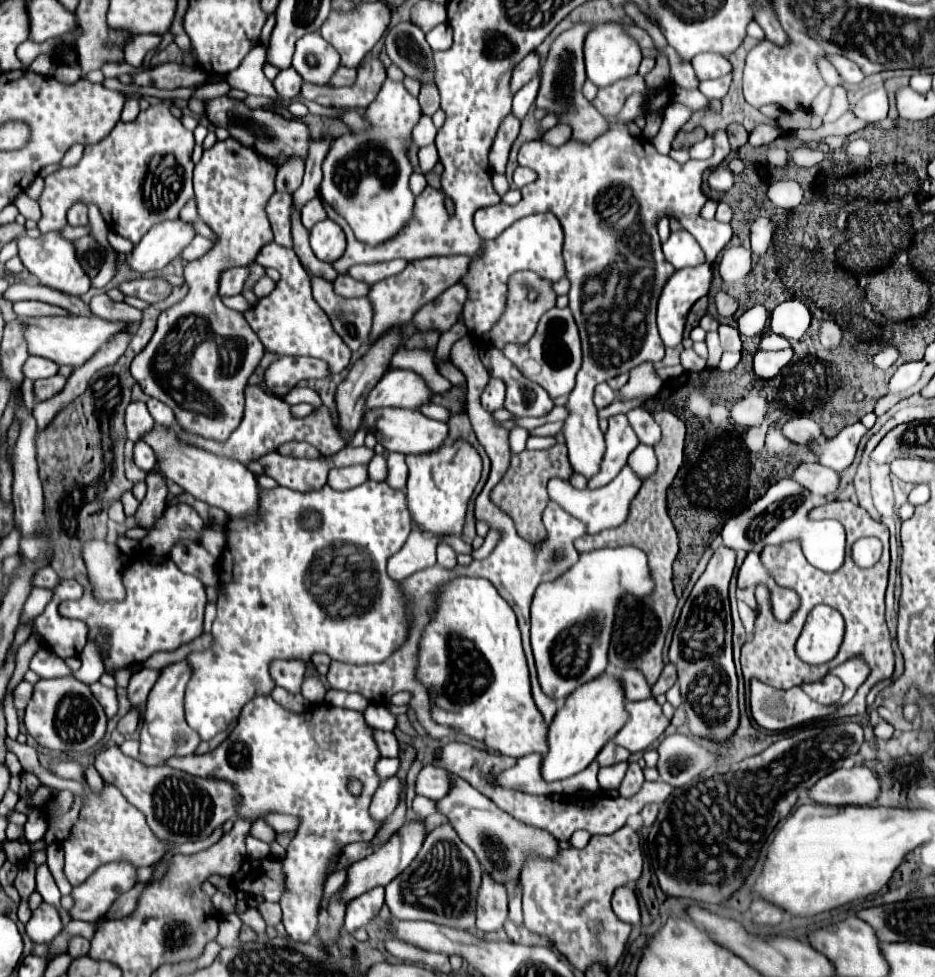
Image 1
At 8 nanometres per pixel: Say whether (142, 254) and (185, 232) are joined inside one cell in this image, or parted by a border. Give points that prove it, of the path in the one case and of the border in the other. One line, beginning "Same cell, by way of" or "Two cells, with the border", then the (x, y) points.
Same cell, by way of (163, 243)

